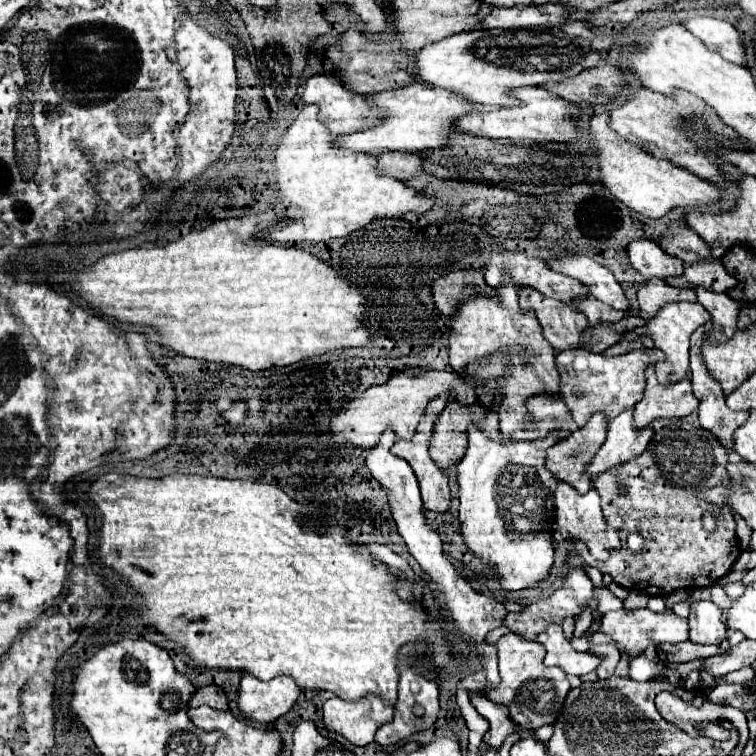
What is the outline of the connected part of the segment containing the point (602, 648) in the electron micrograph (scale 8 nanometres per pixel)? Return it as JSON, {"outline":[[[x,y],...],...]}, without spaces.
{"outline":[[[605,643],[605,645],[595,645],[589,649],[591,653],[595,653],[597,657],[603,657],[603,665],[605,669],[597,669],[597,675],[599,679],[607,679],[613,675],[619,659],[621,659],[621,653],[617,651],[617,647],[613,643]]]}

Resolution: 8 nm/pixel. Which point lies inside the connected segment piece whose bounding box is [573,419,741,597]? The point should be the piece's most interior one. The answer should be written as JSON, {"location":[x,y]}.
{"location":[656,494]}

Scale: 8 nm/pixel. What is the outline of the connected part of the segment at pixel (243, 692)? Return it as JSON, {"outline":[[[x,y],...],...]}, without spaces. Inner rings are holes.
{"outline":[[[243,675],[237,707],[243,717],[259,723],[273,723],[285,715],[297,701],[301,689],[287,675],[279,675],[271,681],[261,681],[251,675]]]}

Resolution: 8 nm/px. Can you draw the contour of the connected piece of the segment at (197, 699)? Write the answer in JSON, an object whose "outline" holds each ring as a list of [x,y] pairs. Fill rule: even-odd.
{"outline":[[[207,685],[207,687],[201,687],[195,691],[189,705],[209,705],[215,709],[227,709],[227,697],[221,687]]]}

